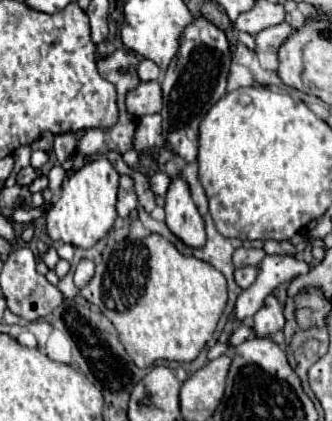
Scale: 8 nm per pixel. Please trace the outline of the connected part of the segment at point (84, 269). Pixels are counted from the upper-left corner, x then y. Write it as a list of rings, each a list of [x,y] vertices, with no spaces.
[[[81,259],[81,263],[77,265],[75,269],[75,285],[81,289],[89,283],[89,279],[93,277],[93,271],[95,271],[95,265],[91,259]]]

